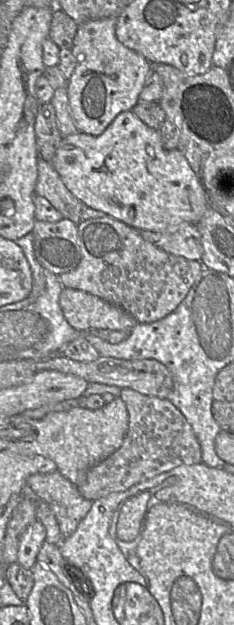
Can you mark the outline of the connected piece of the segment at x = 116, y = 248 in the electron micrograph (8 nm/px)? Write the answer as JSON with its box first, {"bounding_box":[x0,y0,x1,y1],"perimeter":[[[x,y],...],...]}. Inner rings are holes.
{"bounding_box":[58,216,203,323],"perimeter":[[[106,216],[78,224],[80,261],[77,267],[58,276],[63,288],[97,296],[130,314],[137,323],[152,323],[171,312],[187,296],[203,269],[201,261],[171,255],[146,241],[140,231]]]}

